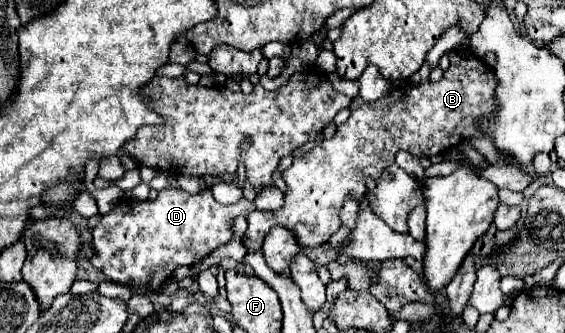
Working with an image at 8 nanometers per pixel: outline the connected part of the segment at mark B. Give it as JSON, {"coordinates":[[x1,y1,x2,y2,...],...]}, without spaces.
{"coordinates":[[451,50,449,60,451,66,439,82,421,82,403,88,403,92,391,90,371,104,357,96,351,104,351,118,337,126,335,136,295,158,291,168,283,172,283,178,287,178,283,208,279,212,253,210,247,216,249,226,243,236,247,252,257,252,273,226,291,230,301,248,321,246,339,230,339,210,345,198,353,196,361,202,367,192,367,178,377,178,385,168,393,166,399,150,407,150,413,156,439,156,463,138,483,138,485,132,477,130,475,124,485,116,493,116,493,108,497,108,497,76,477,56]]}

